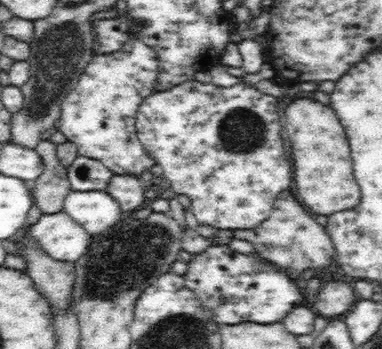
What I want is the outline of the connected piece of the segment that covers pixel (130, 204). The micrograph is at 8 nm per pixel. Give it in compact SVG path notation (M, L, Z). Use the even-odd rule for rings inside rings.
M113 175L104 192L118 202L122 211L137 210L145 200L145 190L140 179L131 175Z

